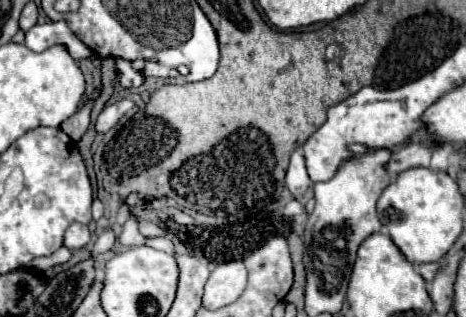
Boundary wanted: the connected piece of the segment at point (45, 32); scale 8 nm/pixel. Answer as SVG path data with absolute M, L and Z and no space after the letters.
M47 22L47 24L35 24L31 30L25 32L25 46L43 52L49 46L65 46L75 62L81 62L83 58L91 58L91 50L69 30L69 26L61 22Z

